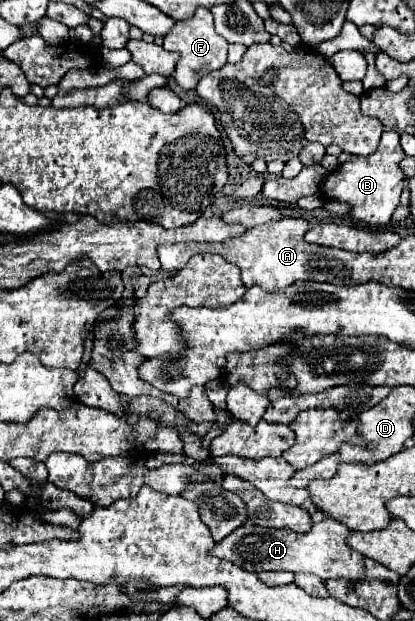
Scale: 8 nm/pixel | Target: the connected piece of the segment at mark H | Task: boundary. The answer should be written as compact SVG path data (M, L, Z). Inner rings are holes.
M324 517L320 523L314 523L312 529L304 535L288 529L268 529L258 525L242 525L230 533L224 541L212 547L212 555L232 561L234 565L246 571L290 571L290 573L312 573L324 581L332 577L362 579L364 577L364 557L346 545L350 529L342 523Z

